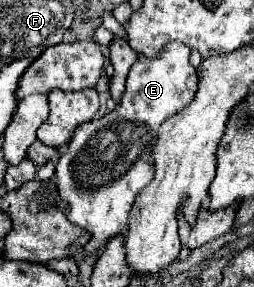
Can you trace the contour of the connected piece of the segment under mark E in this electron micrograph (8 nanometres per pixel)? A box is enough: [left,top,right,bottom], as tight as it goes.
[56,42,198,258]

